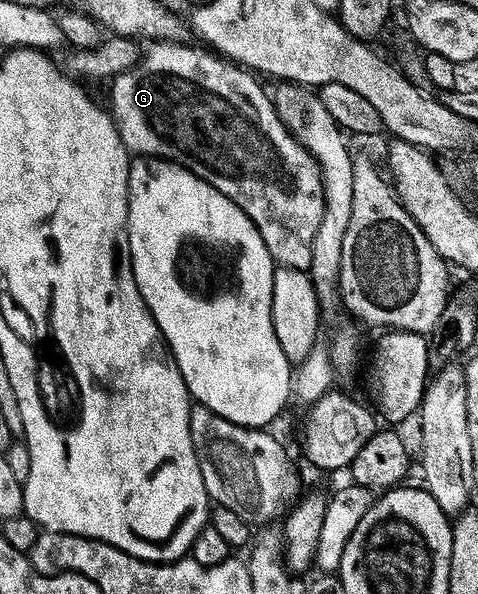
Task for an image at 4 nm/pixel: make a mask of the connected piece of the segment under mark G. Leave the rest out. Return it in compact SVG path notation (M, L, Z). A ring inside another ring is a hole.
M152 43L151 52L144 51L131 71L110 81L109 111L121 142L128 153L174 160L209 182L209 186L221 190L221 194L241 206L253 226L257 226L276 265L307 272L311 266L311 243L317 234L317 226L321 226L325 206L318 162L282 124L268 89L263 89L250 71L214 51L191 47L190 43Z

